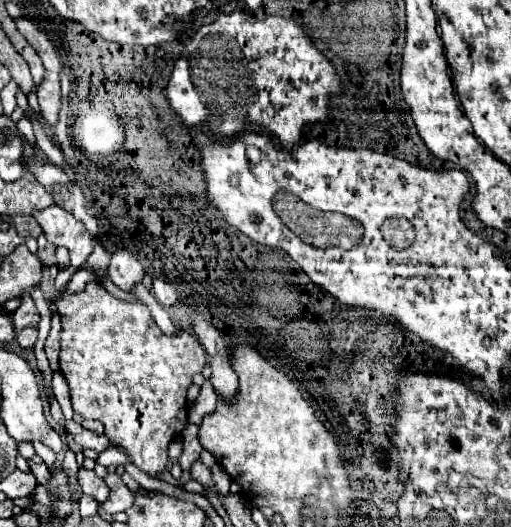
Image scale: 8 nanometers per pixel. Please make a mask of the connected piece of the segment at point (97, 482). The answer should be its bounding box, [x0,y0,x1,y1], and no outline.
[78,467,110,503]

